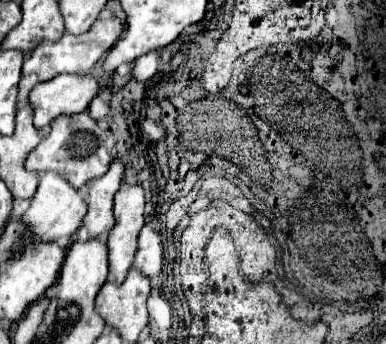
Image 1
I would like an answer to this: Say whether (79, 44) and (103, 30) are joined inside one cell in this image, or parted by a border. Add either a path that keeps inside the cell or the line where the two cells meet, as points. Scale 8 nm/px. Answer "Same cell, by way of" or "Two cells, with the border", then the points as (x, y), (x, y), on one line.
Same cell, by way of (90, 39)

